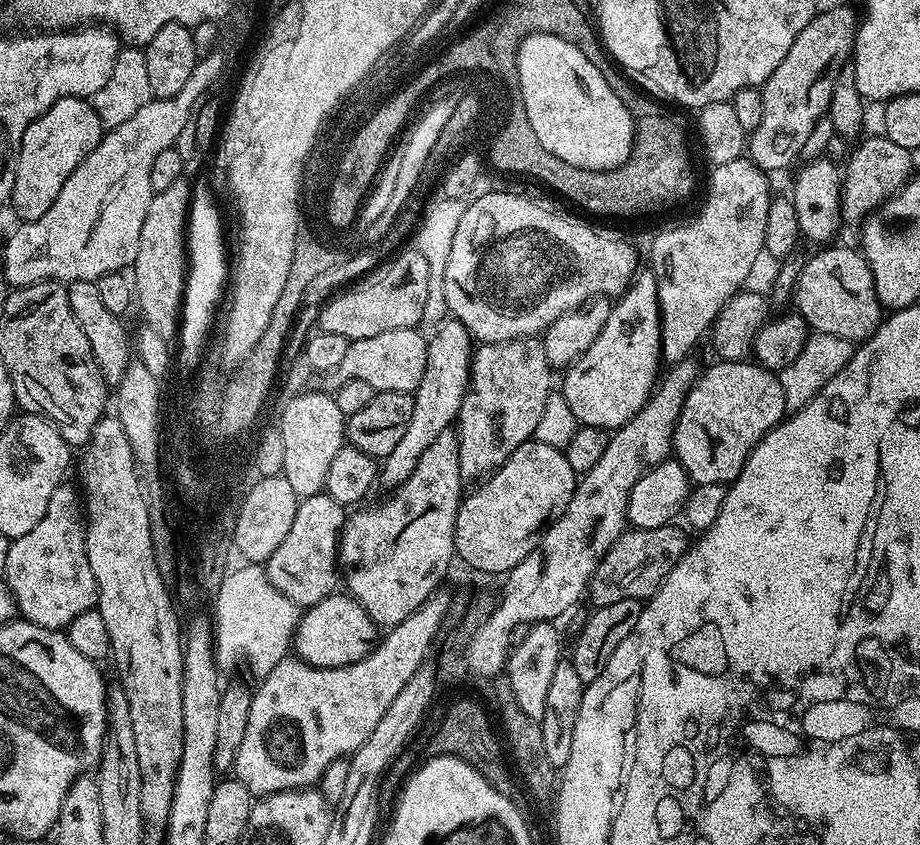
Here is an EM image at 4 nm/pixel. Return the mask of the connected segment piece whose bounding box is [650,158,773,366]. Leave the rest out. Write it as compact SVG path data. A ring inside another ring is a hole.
M748 158L717 164L711 170L708 197L700 213L652 240L650 270L658 286L660 354L668 366L692 356L696 343L709 335L722 306L747 285L756 259L764 252L766 210L773 197L768 192L769 177Z

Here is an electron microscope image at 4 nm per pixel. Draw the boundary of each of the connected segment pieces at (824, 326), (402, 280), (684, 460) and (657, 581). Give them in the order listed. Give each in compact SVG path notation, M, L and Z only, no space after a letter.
M832 246L813 251L798 276L794 293L795 311L808 323L813 333L863 342L875 334L882 319L870 268L855 247L828 247Z
M400 250L376 265L367 276L345 287L319 309L319 331L342 334L350 342L386 334L386 330L416 328L423 321L422 306L426 306L430 286L430 266L415 250Z
M748 360L712 362L697 375L685 396L673 430L671 451L693 485L727 486L738 478L754 446L785 416L786 398L777 373Z
M663 524L654 530L629 527L616 539L614 546L610 546L602 562L598 562L588 583L587 603L592 603L591 607L597 609L623 600L647 602L689 547L690 540L672 524Z

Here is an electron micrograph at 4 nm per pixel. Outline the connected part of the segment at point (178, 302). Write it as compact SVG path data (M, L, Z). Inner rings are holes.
M181 178L174 186L155 193L150 202L150 210L146 214L146 222L142 222L142 238L138 242L138 258L131 266L136 290L135 303L138 312L144 315L144 324L149 324L172 338L177 335L180 322L180 310L184 306L184 282L188 279L188 246L186 233L188 230L188 209L192 202L193 189L188 188L187 179Z

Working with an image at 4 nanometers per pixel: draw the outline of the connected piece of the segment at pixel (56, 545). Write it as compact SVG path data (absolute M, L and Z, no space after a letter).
M65 482L56 487L54 494L50 494L46 514L42 514L38 526L15 537L9 543L6 570L2 573L2 580L12 591L12 597L16 599L16 611L23 619L43 628L64 630L70 622L74 622L74 618L78 618L78 614L96 607L97 587L94 582L94 570L90 570L90 562L86 558L85 523L81 493L75 483Z

